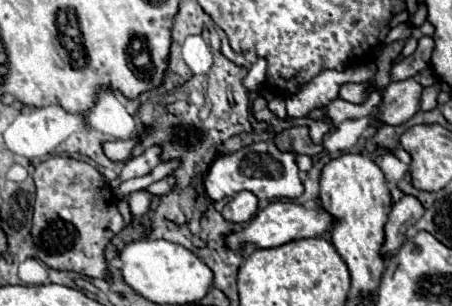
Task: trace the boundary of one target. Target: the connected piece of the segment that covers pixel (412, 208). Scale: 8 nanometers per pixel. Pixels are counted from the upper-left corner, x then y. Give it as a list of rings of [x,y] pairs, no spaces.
[[[407,194],[393,206],[389,220],[385,224],[385,238],[387,238],[383,246],[385,256],[391,256],[403,244],[403,234],[407,226],[413,226],[423,212],[425,212],[423,204],[415,196],[407,196]]]

